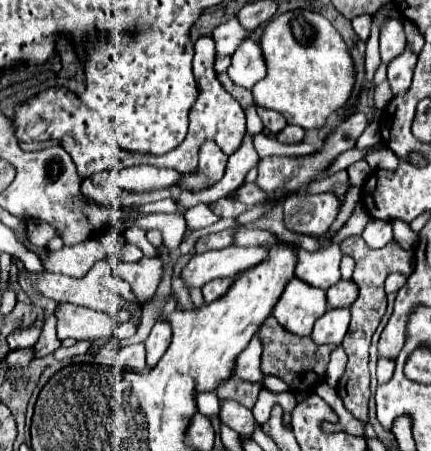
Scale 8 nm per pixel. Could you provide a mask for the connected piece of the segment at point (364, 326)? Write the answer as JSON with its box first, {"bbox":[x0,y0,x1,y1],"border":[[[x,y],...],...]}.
{"bbox":[338,235,414,423],"border":[[[352,235],[346,237],[342,241],[342,253],[350,255],[356,261],[356,269],[354,269],[354,283],[360,287],[360,295],[354,301],[354,305],[350,307],[352,311],[352,321],[350,321],[350,329],[342,341],[342,349],[348,355],[348,365],[346,371],[338,383],[338,395],[342,397],[346,409],[360,421],[364,423],[369,421],[369,400],[370,400],[370,373],[369,373],[369,348],[372,335],[376,331],[376,327],[380,325],[380,319],[386,311],[386,293],[384,293],[384,279],[393,272],[401,272],[406,277],[414,271],[414,252],[400,249],[398,243],[390,243],[382,249],[370,249],[360,235]]]}

